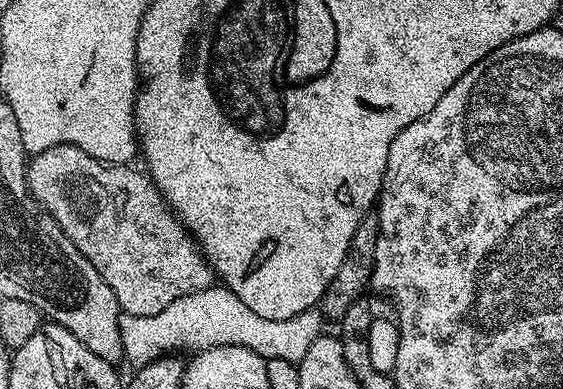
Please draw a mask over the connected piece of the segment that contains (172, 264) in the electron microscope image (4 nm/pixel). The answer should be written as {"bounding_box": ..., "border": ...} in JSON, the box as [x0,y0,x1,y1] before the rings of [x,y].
{"bounding_box":[32,146,214,316],"border":[[[77,146],[50,148],[46,153],[39,155],[38,162],[40,162],[40,186],[33,185],[32,194],[36,201],[44,207],[44,211],[59,224],[62,232],[66,232],[66,236],[74,244],[74,248],[78,248],[78,252],[82,252],[82,256],[86,256],[86,260],[90,260],[90,264],[94,264],[94,268],[98,268],[98,276],[102,276],[102,280],[106,280],[106,284],[110,284],[110,292],[114,292],[114,296],[118,296],[118,304],[123,313],[134,316],[154,316],[158,312],[162,312],[162,308],[166,308],[166,304],[174,304],[174,300],[178,300],[178,296],[190,296],[190,292],[202,292],[214,285],[212,265],[205,258],[204,251],[192,237],[189,227],[177,218],[172,207],[161,196],[160,189],[154,185],[147,173],[139,174],[138,171],[131,170],[133,167],[128,164],[103,162],[82,152],[82,148]]]}

